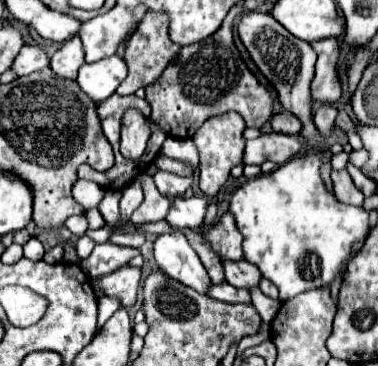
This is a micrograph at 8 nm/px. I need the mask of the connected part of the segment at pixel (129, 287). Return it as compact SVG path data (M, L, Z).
M127 264L107 276L98 277L97 280L99 280L99 286L106 296L117 298L123 308L129 308L137 300L139 278L141 278L141 270Z

